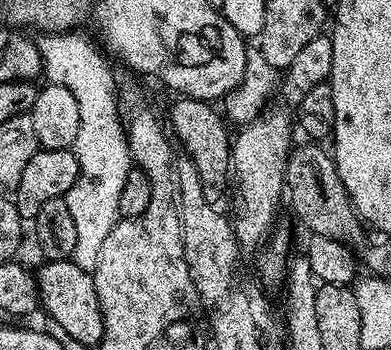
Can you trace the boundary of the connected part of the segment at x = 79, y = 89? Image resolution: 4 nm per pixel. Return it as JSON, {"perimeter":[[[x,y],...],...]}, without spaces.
{"perimeter":[[[45,32],[40,37],[36,43],[44,62],[44,77],[52,85],[70,89],[79,103],[79,133],[71,147],[75,160],[79,160],[79,176],[64,199],[75,220],[75,252],[71,261],[92,272],[99,264],[103,240],[111,236],[121,218],[119,196],[131,169],[126,123],[119,105],[119,82],[113,79],[113,72],[105,63],[106,55],[100,49],[97,51],[81,32]]]}

